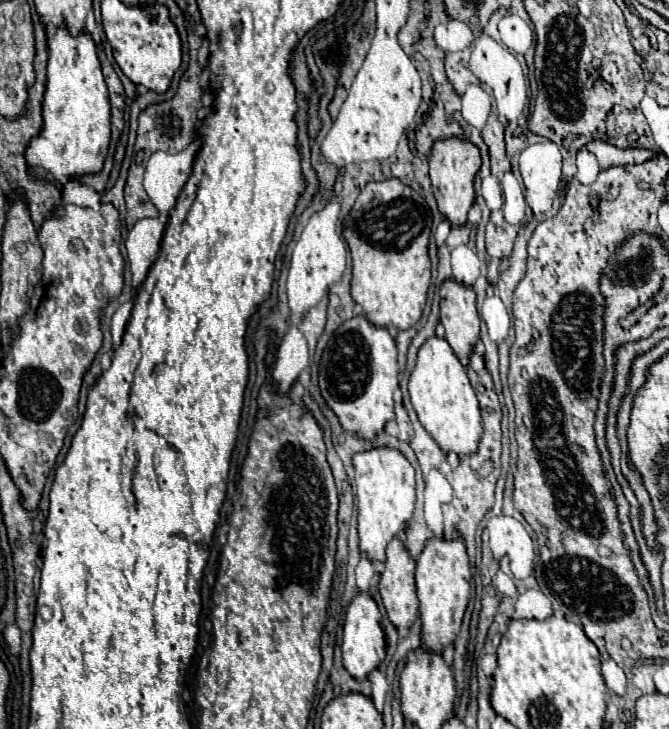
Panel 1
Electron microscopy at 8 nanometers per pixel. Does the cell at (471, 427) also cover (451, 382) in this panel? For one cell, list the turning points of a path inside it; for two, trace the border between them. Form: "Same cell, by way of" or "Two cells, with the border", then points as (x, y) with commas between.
Same cell, by way of (461, 404)

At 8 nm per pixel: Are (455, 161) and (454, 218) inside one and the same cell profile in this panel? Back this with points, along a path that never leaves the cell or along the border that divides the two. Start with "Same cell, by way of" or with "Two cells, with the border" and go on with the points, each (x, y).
Same cell, by way of (457, 189)

